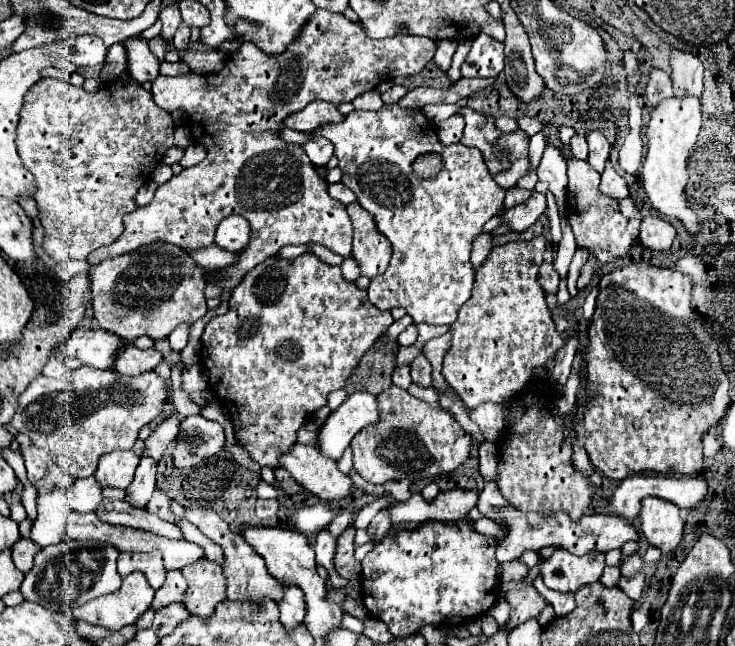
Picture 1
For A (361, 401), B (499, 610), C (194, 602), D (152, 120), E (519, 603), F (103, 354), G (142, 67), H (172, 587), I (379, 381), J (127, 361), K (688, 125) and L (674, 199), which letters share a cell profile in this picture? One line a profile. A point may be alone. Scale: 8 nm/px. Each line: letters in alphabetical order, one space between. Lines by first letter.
A
B
C
D
E
F
G
H
I
J
K L

